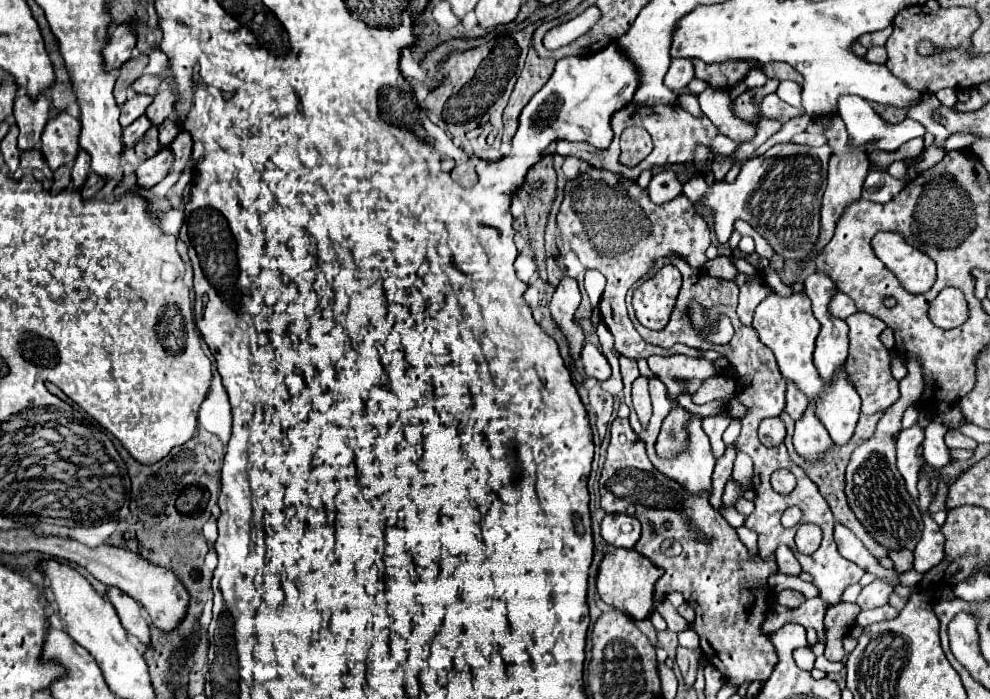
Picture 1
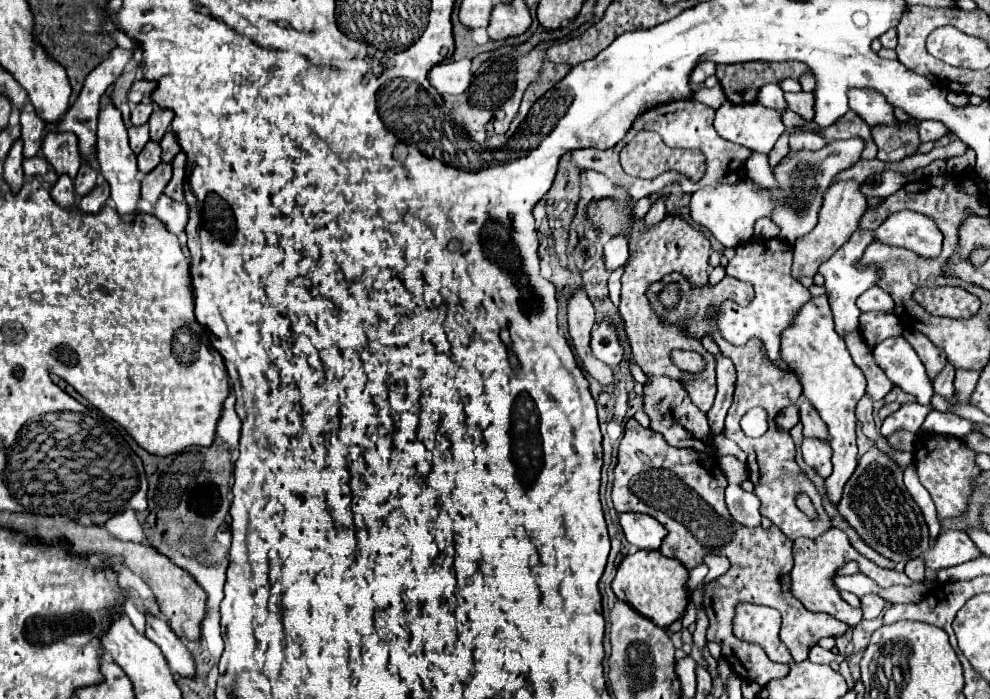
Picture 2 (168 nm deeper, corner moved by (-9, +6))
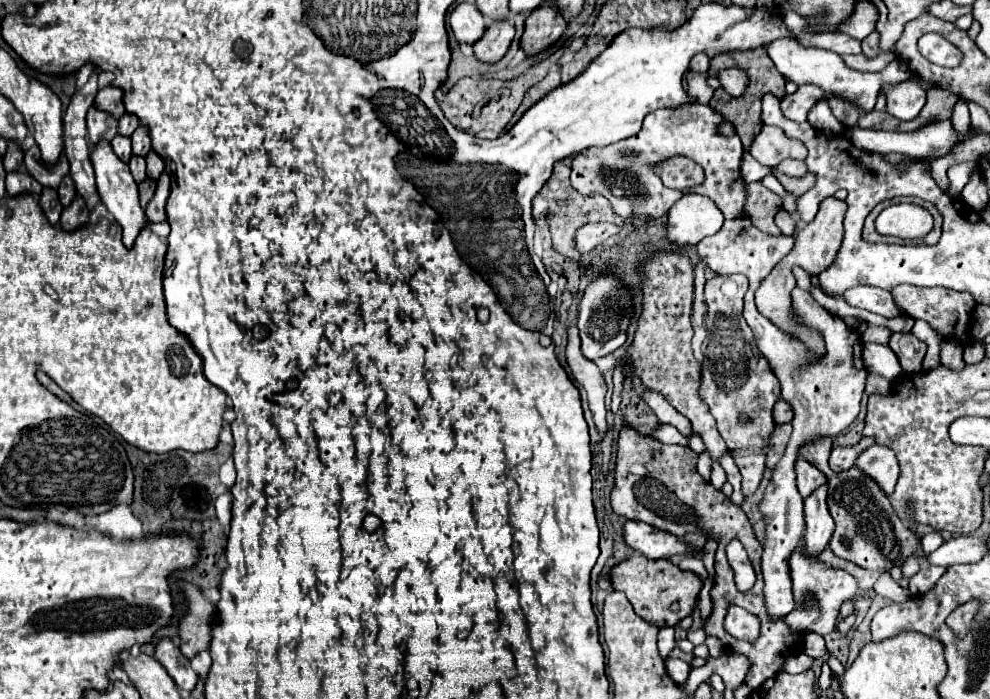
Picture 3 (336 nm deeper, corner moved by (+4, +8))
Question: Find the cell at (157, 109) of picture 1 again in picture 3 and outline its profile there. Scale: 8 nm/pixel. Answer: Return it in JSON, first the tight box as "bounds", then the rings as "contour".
{"bounds":[131,125,151,157],"contour":[[[139,125],[135,133],[131,135],[131,141],[133,141],[133,153],[145,157],[151,151],[151,139],[149,139],[147,125]]]}

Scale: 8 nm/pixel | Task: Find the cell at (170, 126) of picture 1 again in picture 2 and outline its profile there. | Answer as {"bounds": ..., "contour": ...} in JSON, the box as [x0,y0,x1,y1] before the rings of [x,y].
{"bounds":[160,131,180,163],"contour":[[[170,131],[160,141],[160,147],[162,147],[162,161],[164,163],[172,163],[172,159],[176,157],[176,153],[180,153],[180,145],[178,145],[174,133],[170,133]]]}

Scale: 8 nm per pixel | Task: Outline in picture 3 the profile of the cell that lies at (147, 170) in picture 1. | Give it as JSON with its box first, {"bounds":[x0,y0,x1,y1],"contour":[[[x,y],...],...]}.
{"bounds":[139,179,155,207],"contour":[[[145,179],[143,183],[139,183],[139,197],[141,197],[141,207],[147,207],[147,203],[151,201],[155,193],[155,179]]]}

